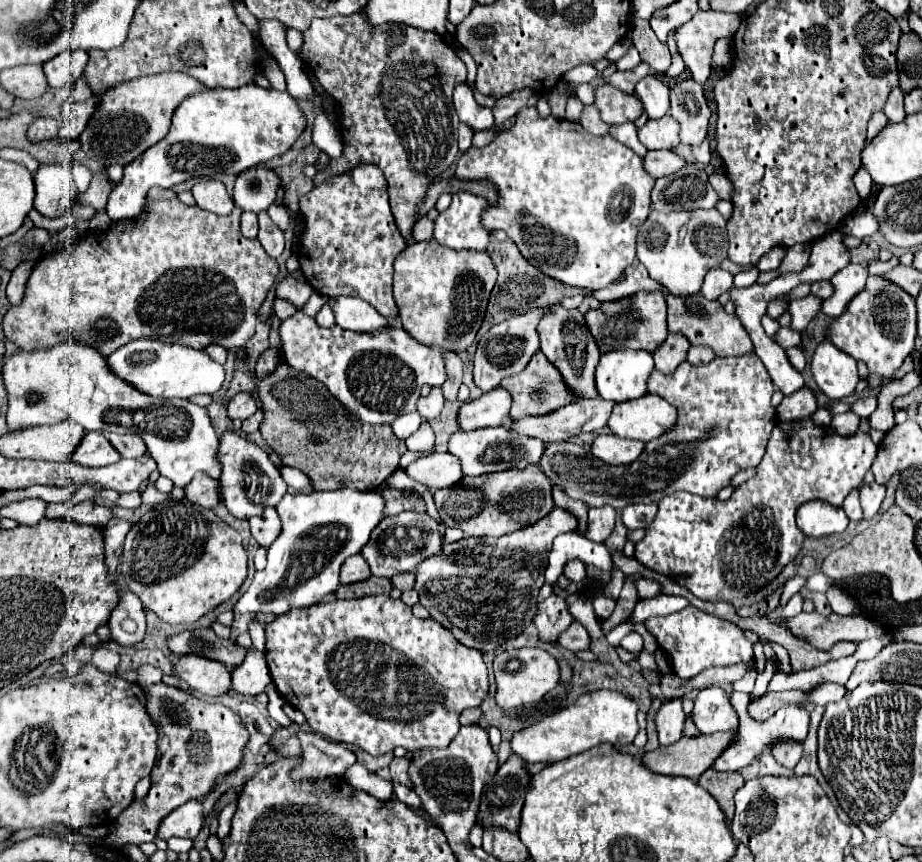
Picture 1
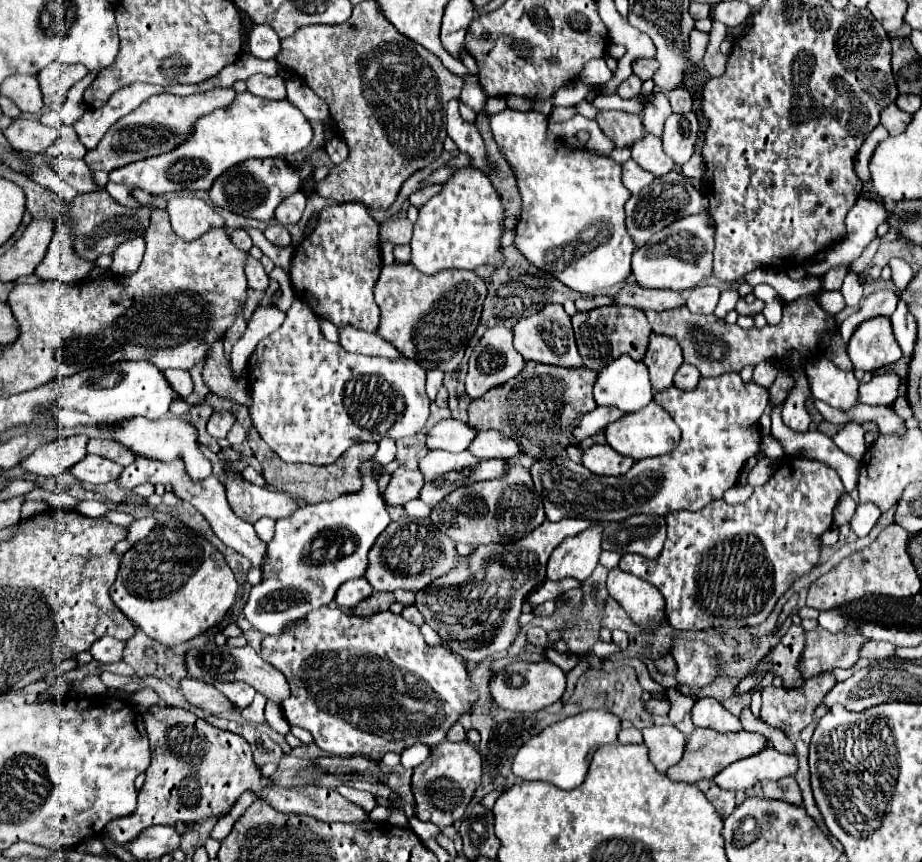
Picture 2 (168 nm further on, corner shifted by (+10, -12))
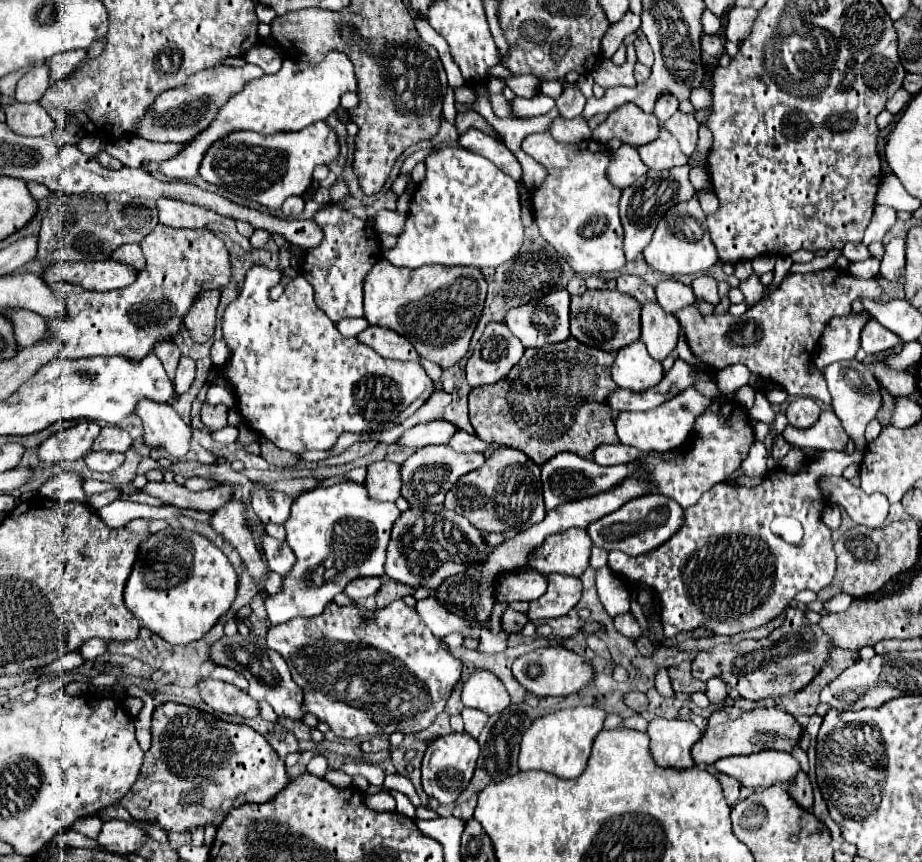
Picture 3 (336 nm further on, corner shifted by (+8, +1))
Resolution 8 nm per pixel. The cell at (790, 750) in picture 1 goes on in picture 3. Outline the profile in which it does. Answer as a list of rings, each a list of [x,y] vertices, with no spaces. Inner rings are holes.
[[[800,770],[800,772],[786,784],[786,790],[790,792],[790,796],[792,796],[804,810],[810,810],[810,808],[812,808],[814,796],[812,796],[812,786],[810,786],[810,780],[808,780],[806,772]]]

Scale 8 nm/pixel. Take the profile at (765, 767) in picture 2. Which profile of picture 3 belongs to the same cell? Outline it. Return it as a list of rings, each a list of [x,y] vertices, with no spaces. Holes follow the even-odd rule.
[[[762,750],[748,756],[728,756],[718,760],[716,770],[736,778],[742,786],[772,786],[778,782],[788,782],[800,770],[798,760],[790,752]]]

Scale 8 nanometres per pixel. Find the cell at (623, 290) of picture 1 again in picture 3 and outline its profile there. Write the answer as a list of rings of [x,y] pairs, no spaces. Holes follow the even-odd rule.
[[[664,280],[656,284],[656,296],[658,296],[658,304],[668,312],[674,314],[678,312],[682,306],[688,306],[690,302],[694,302],[694,292],[690,286],[678,282],[678,280]]]

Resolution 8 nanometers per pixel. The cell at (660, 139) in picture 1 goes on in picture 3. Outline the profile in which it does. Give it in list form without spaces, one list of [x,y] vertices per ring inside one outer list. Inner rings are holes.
[[[660,126],[658,138],[650,144],[638,146],[638,152],[640,152],[642,162],[654,170],[682,166],[688,162],[688,158],[678,148],[678,140],[664,126]]]

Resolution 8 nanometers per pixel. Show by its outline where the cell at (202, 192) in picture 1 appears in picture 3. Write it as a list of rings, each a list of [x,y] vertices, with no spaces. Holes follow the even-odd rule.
[[[160,198],[158,202],[158,214],[160,222],[172,228],[210,228],[214,232],[222,232],[230,236],[240,248],[246,252],[254,252],[254,248],[248,244],[246,238],[242,238],[236,232],[236,220],[216,214],[210,208],[196,206],[192,202],[174,200],[174,198]]]

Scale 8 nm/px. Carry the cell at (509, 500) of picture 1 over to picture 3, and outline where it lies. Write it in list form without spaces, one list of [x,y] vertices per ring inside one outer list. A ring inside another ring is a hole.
[[[496,448],[484,466],[462,476],[452,486],[452,490],[446,494],[444,508],[462,514],[480,532],[502,532],[508,536],[518,534],[520,530],[542,522],[546,516],[540,466],[516,448]]]

